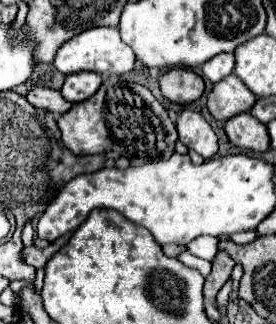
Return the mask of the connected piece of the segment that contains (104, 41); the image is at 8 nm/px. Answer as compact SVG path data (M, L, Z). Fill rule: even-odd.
M90 28L60 46L60 50L56 52L56 58L54 58L54 66L62 74L74 74L74 72L82 72L82 70L90 70L90 72L98 72L98 74L126 74L132 70L134 60L136 60L136 56L134 56L132 48L120 40L118 28Z

